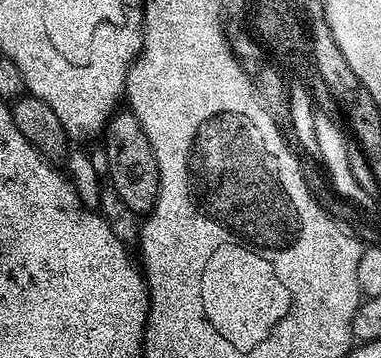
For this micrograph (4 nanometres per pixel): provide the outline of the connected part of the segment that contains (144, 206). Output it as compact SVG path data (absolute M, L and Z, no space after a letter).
M128 109L118 110L105 124L104 139L103 148L110 161L107 183L115 187L124 205L136 216L148 216L159 197L159 165L155 161L151 141L147 141L147 133L143 133L143 125L139 125L139 117Z

